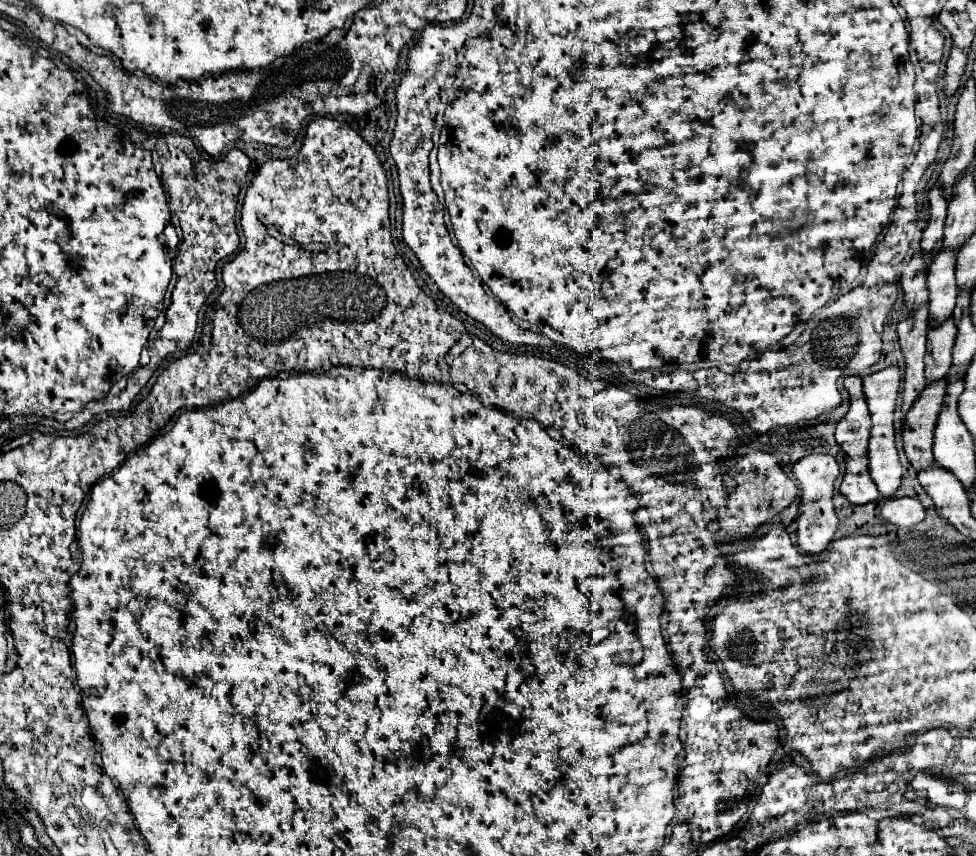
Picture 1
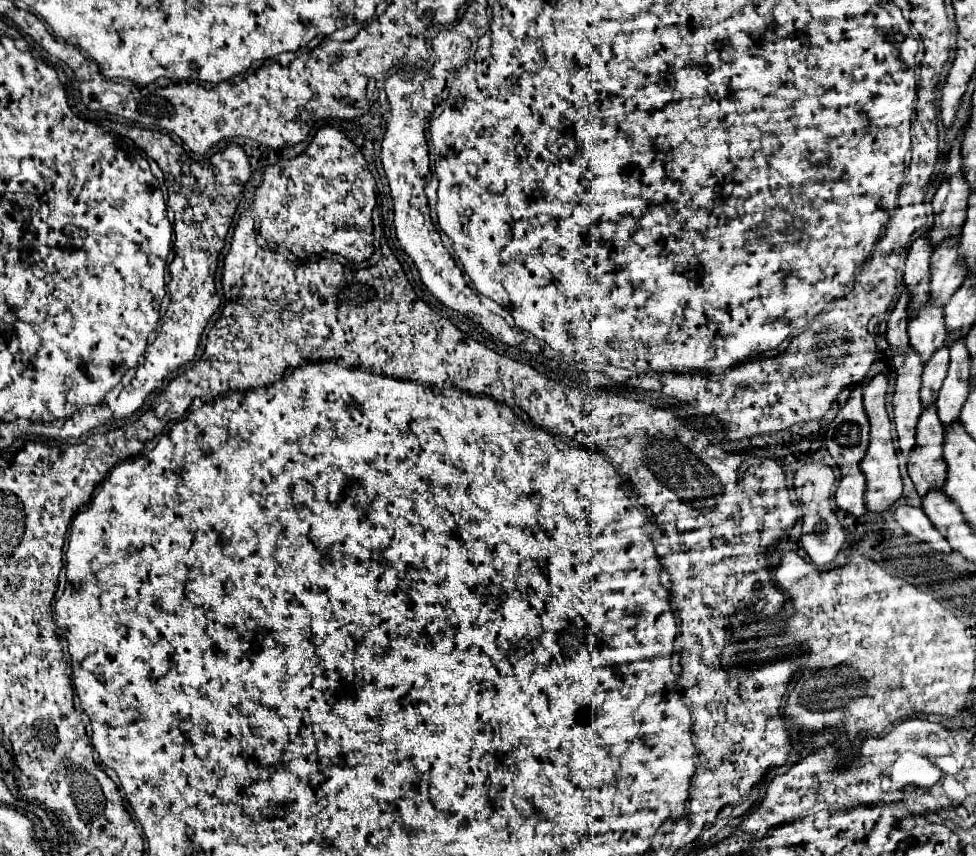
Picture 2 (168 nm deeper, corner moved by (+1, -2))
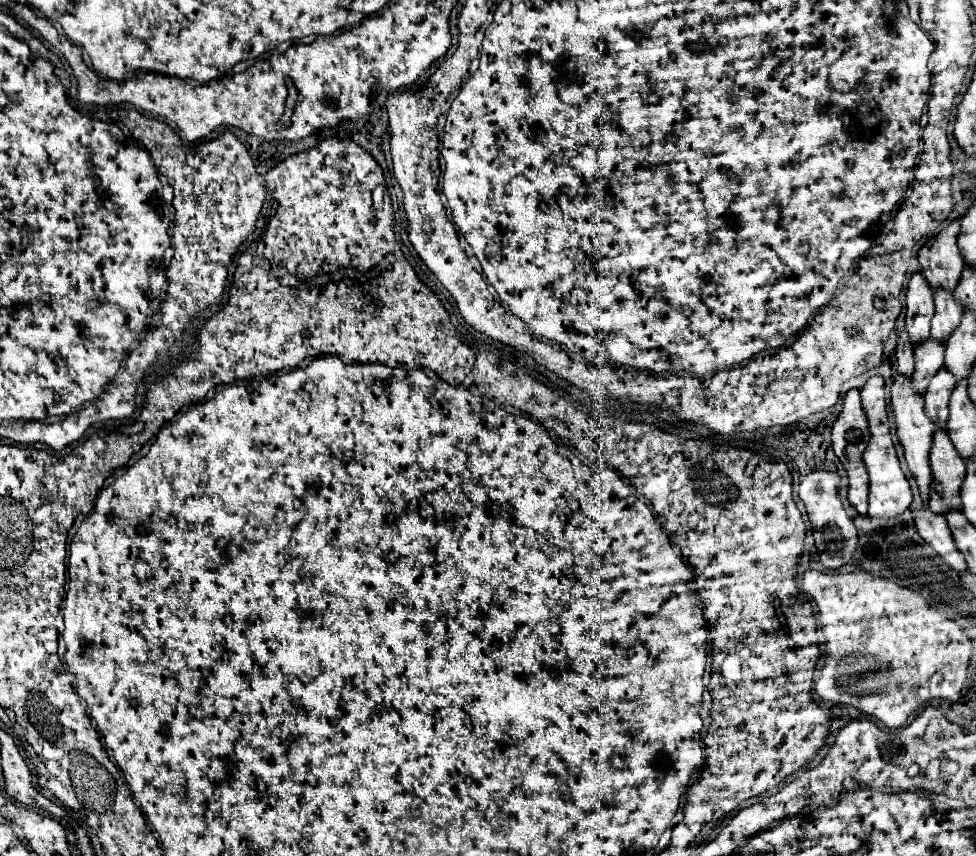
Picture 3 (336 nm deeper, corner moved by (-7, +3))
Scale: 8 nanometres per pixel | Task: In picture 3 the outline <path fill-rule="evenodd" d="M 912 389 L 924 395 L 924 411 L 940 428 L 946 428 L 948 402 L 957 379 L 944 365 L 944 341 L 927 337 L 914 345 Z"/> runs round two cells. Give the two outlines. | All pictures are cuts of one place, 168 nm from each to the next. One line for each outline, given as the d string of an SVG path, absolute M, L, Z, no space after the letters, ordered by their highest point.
M927 337L914 345L915 367L912 375L912 389L924 395L933 375L944 367L944 341Z
M941 367L930 380L924 394L924 411L940 428L946 428L949 409L948 402L957 379L947 367Z

